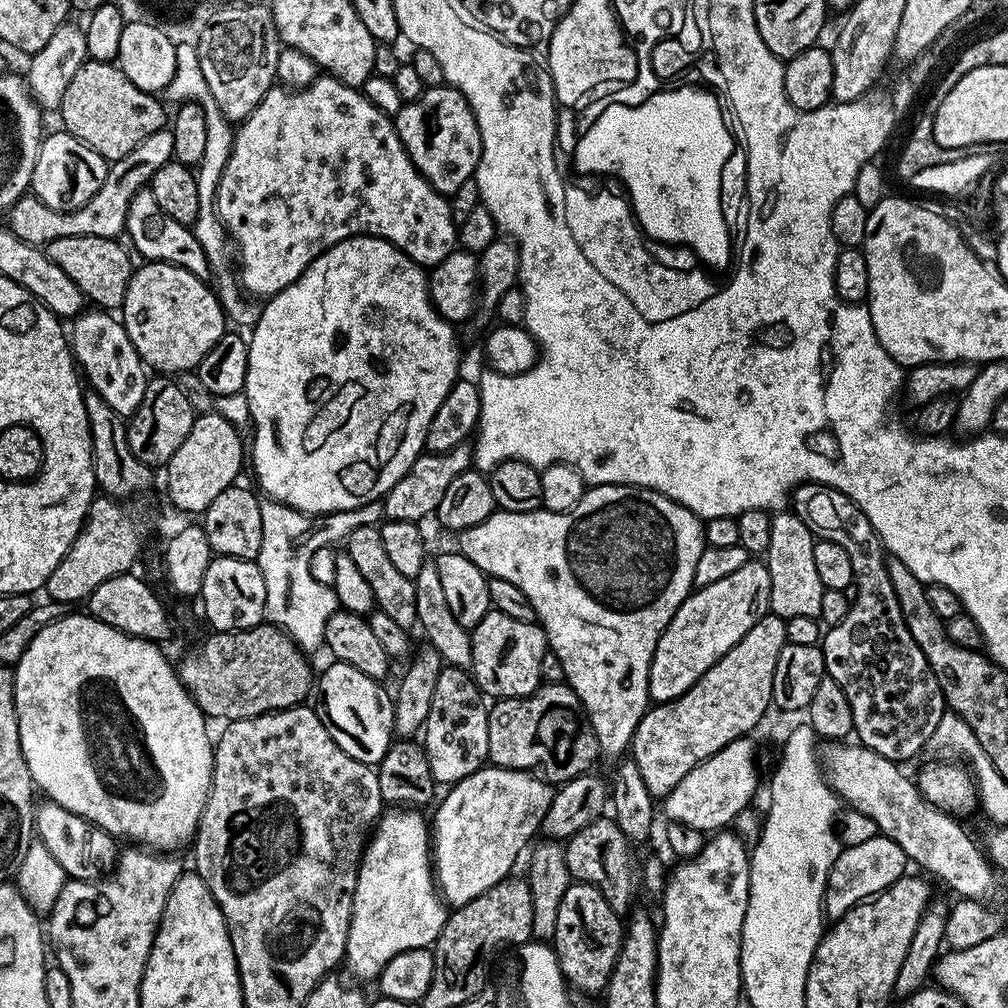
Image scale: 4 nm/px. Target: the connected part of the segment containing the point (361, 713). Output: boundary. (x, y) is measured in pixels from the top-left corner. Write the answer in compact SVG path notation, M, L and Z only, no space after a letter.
M332 662L318 676L320 701L315 701L314 707L322 726L330 730L330 738L334 738L350 758L363 764L378 765L394 741L394 700L384 686L381 681L362 674L362 670L339 662Z

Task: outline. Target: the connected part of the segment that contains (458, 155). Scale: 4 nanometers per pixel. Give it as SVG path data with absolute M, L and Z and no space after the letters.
M425 88L417 100L404 103L394 117L396 133L416 169L442 195L451 197L462 182L473 179L480 161L478 122L457 88Z

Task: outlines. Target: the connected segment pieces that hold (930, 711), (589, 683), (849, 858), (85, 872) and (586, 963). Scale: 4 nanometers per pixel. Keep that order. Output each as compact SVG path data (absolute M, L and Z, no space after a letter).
M798 484L790 493L790 508L811 530L816 540L838 542L842 550L850 557L850 566L854 566L854 581L857 584L858 596L848 605L846 618L842 622L831 625L823 633L824 670L827 675L842 686L846 699L850 702L850 710L854 710L854 736L865 748L882 754L882 758L905 762L912 760L921 751L927 749L928 739L938 730L938 722L946 715L944 695L938 686L938 678L928 669L922 650L918 650L918 642L910 638L910 630L906 630L906 618L902 618L902 606L898 606L898 597L894 594L894 586L890 586L890 574L886 549L880 543L880 535L870 526L870 518L860 512L857 504L850 497L836 488L825 484Z
M597 484L585 491L584 497L565 512L550 512L541 510L538 512L502 512L494 511L490 518L478 522L478 526L470 526L464 532L459 533L458 550L478 570L482 570L489 578L506 578L506 582L514 582L526 598L530 598L530 606L534 606L536 620L544 629L544 636L548 640L548 647L558 654L558 662L562 662L564 678L569 688L578 694L582 702L585 714L590 718L590 726L594 726L594 734L598 738L601 757L616 756L620 758L629 751L632 743L632 735L638 726L638 722L644 717L650 707L648 695L648 679L650 678L650 662L654 658L654 650L658 646L658 638L666 630L670 618L682 606L682 602L689 596L694 588L694 566L698 566L698 558L702 558L706 547L704 542L704 524L701 517L696 516L686 506L674 502L661 492L655 492L653 488L637 488L634 484Z
M875 835L868 836L849 848L847 845L829 870L824 891L824 915L829 921L842 919L855 904L871 900L882 890L898 882L898 878L902 878L909 871L910 861L902 846L898 846L898 842L894 842L889 836Z
M44 802L41 808L39 805L35 809L34 832L39 843L44 844L58 866L62 866L65 877L73 880L99 880L113 871L118 859L117 837L94 826L86 818L70 814L70 810L51 802Z
M572 882L558 907L557 922L550 939L569 989L577 993L603 993L612 976L625 935L626 924L621 913L615 912L610 902L606 902L602 890L598 890L594 884Z

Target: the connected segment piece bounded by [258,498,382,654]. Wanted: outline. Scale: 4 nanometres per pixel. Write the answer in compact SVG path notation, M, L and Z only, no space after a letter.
M261 499L262 510L262 550L260 551L259 565L262 578L266 582L266 606L264 614L269 624L275 624L282 629L295 644L305 653L312 654L324 643L326 622L338 611L336 591L332 587L322 586L322 582L314 582L310 574L310 554L319 548L336 546L336 543L347 541L348 535L363 524L379 525L382 520L382 508L379 503L363 504L360 508L345 512L331 512L325 516L310 516L306 512L299 512L290 506L280 504L277 500Z

